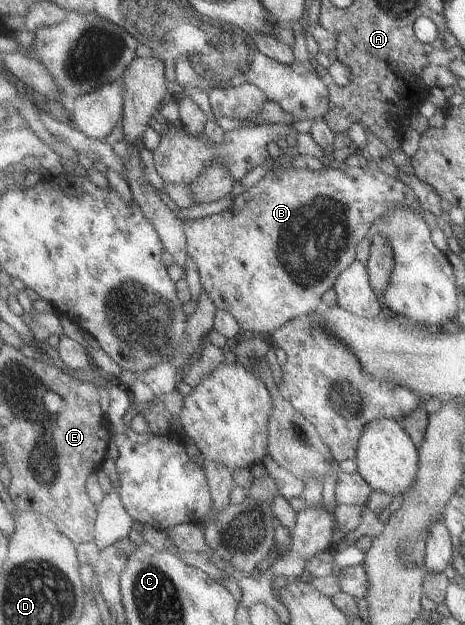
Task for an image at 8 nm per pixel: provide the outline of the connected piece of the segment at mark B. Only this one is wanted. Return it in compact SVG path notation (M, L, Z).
M370 159L370 167L367 169L367 165L365 168L362 167L350 167L345 165L343 162L341 164L334 164L332 163L329 166L324 167L322 171L313 171L308 169L298 169L298 167L286 167L284 169L281 166L274 166L274 170L270 170L265 176L260 179L257 183L252 185L249 189L243 189L241 191L237 191L236 195L234 196L233 204L228 207L228 209L223 210L218 215L210 215L208 217L204 217L203 219L187 219L184 222L184 235L186 235L187 239L187 247L188 247L188 257L190 257L191 261L194 261L196 267L198 269L199 277L201 278L201 286L202 290L208 293L208 297L212 299L212 303L216 305L217 311L228 311L241 327L243 333L255 333L255 334L262 334L267 335L268 333L272 333L272 331L276 331L276 329L280 329L286 323L291 322L292 319L301 318L304 315L308 315L308 313L312 313L315 311L322 303L324 295L327 294L329 290L332 290L335 287L336 281L339 279L340 275L343 274L348 267L352 266L352 263L357 261L357 251L359 249L359 244L366 239L366 235L368 235L368 231L370 231L370 227L376 222L377 218L380 218L390 207L408 207L408 209L412 209L412 211L416 211L416 213L420 212L421 205L418 202L416 191L412 191L412 187L408 187L406 183L402 183L396 177L392 177L392 175L386 175L382 169L380 169L380 165L374 161L374 159Z

